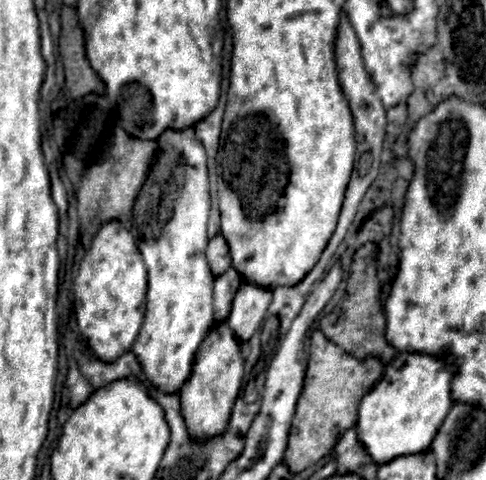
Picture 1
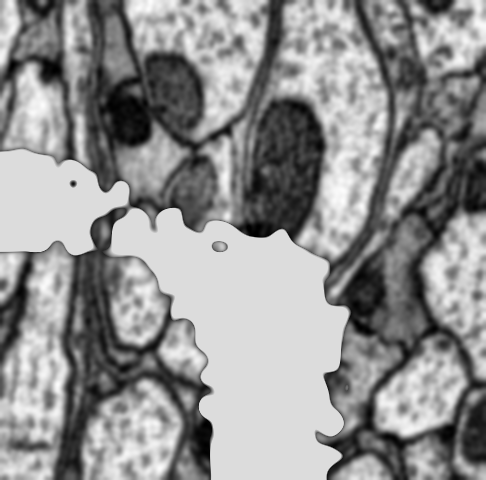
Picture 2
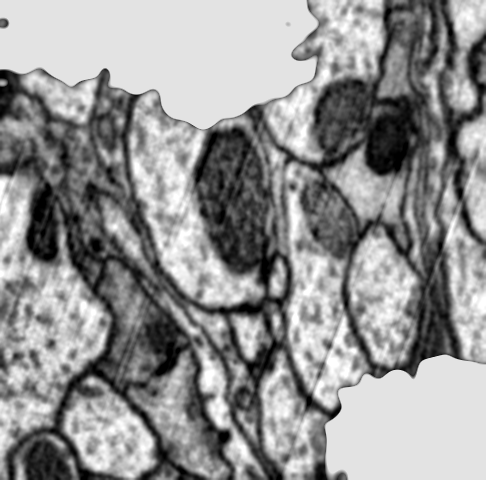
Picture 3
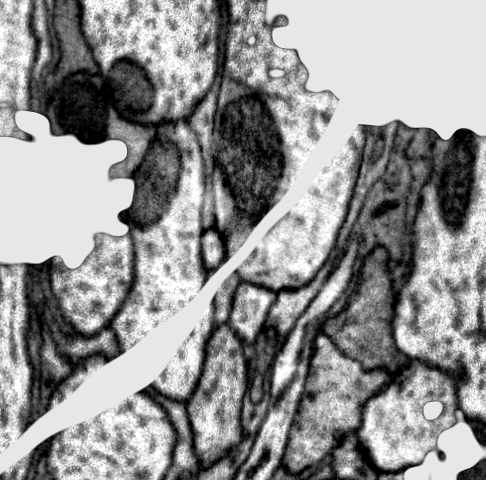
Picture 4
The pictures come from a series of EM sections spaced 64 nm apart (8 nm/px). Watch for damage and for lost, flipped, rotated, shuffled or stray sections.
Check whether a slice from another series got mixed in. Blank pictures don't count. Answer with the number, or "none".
none

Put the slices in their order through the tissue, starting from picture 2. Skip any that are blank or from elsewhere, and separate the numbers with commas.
2, 3, 4, 1

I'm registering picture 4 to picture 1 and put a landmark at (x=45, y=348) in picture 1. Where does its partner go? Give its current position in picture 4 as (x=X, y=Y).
(x=18, y=306)

